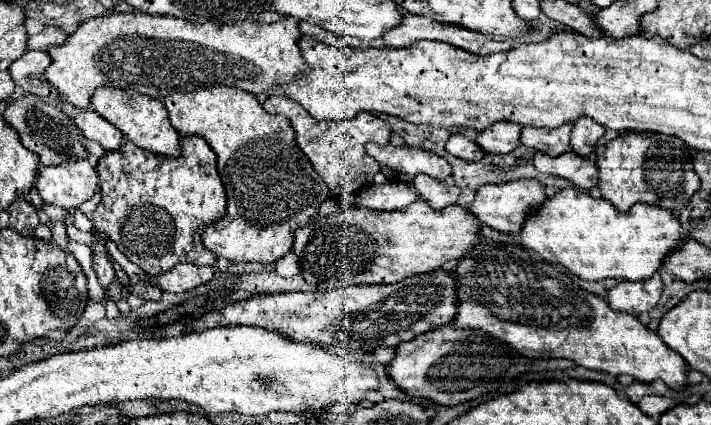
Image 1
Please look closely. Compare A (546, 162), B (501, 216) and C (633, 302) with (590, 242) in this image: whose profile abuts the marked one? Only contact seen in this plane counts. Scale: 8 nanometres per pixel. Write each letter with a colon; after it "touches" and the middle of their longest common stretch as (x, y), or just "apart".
A: touches (581, 188)
B: touches (533, 212)
C: touches (636, 281)

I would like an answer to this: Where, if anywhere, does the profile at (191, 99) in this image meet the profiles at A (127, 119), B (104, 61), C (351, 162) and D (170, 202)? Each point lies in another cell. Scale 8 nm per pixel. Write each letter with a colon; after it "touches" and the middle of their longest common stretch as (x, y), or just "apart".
A: touches (169, 119)
B: touches (211, 87)
C: touches (297, 143)
D: touches (223, 187)

